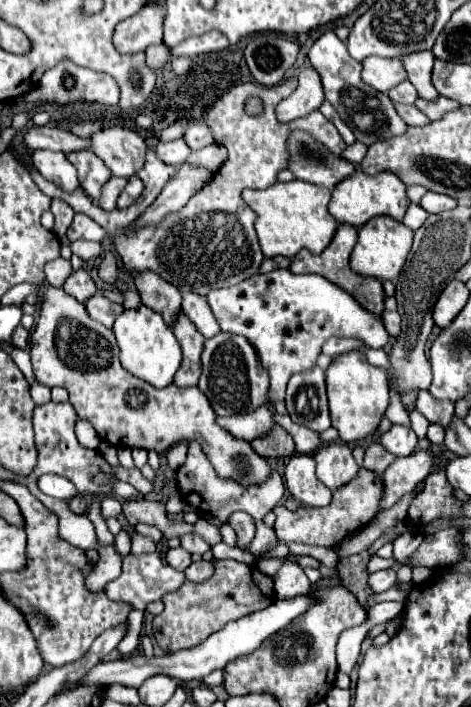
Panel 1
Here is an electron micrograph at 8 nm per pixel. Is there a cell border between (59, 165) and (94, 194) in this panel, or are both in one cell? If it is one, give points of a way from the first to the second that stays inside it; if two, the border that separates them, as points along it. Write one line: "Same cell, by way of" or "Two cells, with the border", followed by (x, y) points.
Two cells, with the border (66, 154), (66, 159), (77, 169), (79, 186)

